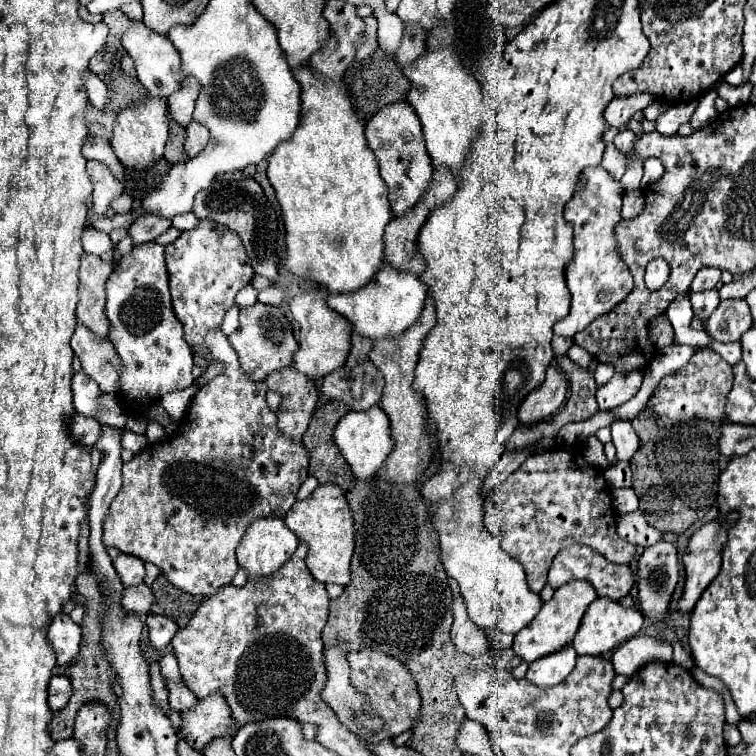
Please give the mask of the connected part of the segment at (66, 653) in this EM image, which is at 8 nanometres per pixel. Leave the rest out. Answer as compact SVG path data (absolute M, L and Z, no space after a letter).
M59 614L51 622L49 642L57 654L57 664L69 664L79 654L81 628L67 614Z

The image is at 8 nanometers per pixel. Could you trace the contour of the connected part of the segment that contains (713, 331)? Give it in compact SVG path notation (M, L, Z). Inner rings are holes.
M723 300L709 316L705 332L717 342L737 342L751 324L753 318L745 300Z

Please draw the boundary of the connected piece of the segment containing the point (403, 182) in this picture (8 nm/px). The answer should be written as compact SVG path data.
M401 100L381 108L365 126L367 146L373 150L379 162L379 174L389 188L389 202L395 216L403 216L411 210L419 198L427 192L433 176L433 166L425 150L421 122L409 102Z

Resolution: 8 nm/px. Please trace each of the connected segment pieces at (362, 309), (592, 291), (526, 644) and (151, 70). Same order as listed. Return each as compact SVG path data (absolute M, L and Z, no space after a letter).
M383 264L383 268L375 274L371 284L351 294L329 294L327 306L337 314L341 314L351 324L353 334L365 336L375 342L379 338L399 336L407 328L411 328L421 316L425 296L427 286L417 276L411 276L409 272L395 272L395 268Z
M603 166L589 168L585 176L585 188L577 192L565 208L565 220L569 220L575 230L575 258L565 272L567 288L571 292L571 312L553 326L555 334L565 338L573 338L595 318L611 312L633 290L631 270L619 256L619 244L615 238L615 226L621 222L623 186L621 182L613 180L613 176Z
M573 580L563 584L563 588L557 588L553 598L549 602L543 604L543 608L539 610L539 614L535 616L535 620L531 620L531 624L527 624L527 628L521 628L515 634L515 642L513 642L513 652L517 656L521 656L525 662L535 662L547 654L559 652L559 648L567 648L573 638L575 632L581 624L581 618L587 610L587 606L597 598L595 588L591 588L591 584L587 584L585 580Z
M135 22L127 34L123 34L123 48L129 52L129 56L135 62L137 80L147 88L149 96L157 98L169 98L175 90L181 88L183 76L181 76L181 58L177 48L171 44L167 36L159 36L157 32L151 32L143 22Z

